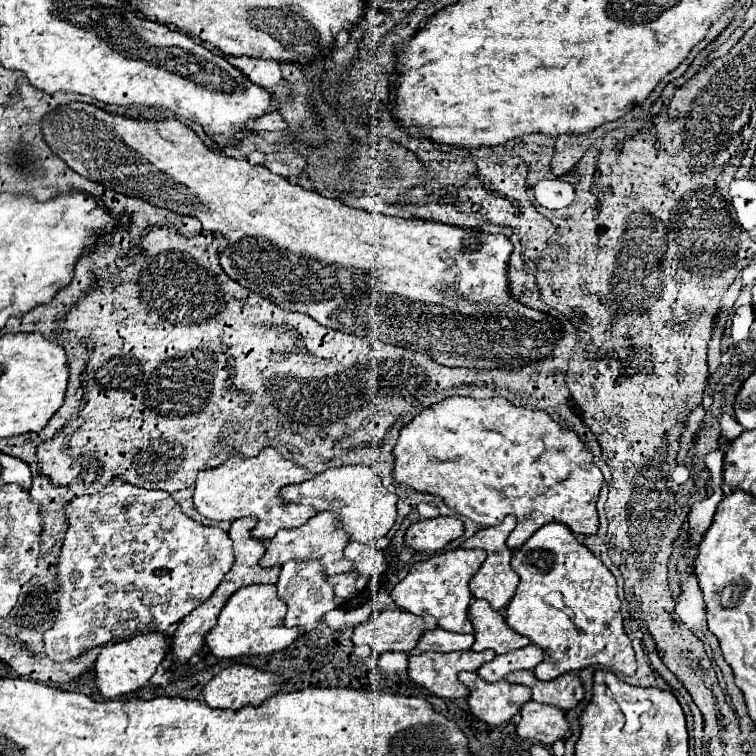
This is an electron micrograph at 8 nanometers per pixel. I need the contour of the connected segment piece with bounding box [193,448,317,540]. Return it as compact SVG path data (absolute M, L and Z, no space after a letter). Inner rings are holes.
M265 448L255 458L235 456L219 468L199 472L193 500L199 514L203 514L209 520L237 520L243 516L257 518L259 522L253 530L253 536L259 540L271 540L279 530L299 528L303 526L303 522L307 522L307 518L313 518L317 514L311 506L285 504L285 500L279 496L279 490L283 486L299 484L311 478L315 478L313 472L305 470L303 466L291 460L281 458L281 454L275 448Z

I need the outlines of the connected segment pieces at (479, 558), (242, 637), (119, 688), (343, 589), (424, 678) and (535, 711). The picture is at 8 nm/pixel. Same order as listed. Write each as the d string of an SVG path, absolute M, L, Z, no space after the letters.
M455 548L443 554L433 554L427 560L421 560L411 566L409 574L393 588L391 598L395 604L417 616L435 616L439 626L449 632L461 632L465 624L465 632L473 632L473 624L469 622L467 610L475 600L469 590L469 580L481 568L485 560L483 550L465 550Z
M251 584L239 588L223 608L213 630L207 632L205 644L217 658L235 658L249 654L273 654L285 650L299 636L299 628L287 628L285 618L287 606L277 596L275 584Z
M157 632L137 634L129 640L123 640L117 644L107 644L101 648L101 652L95 660L95 686L99 688L99 694L107 700L137 692L157 672L163 658L165 658L165 636L157 634Z
M347 572L347 574L339 574L339 576L329 576L329 584L335 590L335 596L349 596L355 592L355 582L357 582L357 574L355 572Z
M493 650L483 652L423 652L409 656L409 678L441 698L467 698L469 690L457 678L461 670L479 670L495 658Z
M529 700L521 708L521 720L517 724L517 734L521 738L531 738L541 744L553 744L555 740L565 740L571 736L565 712L555 706L537 704Z

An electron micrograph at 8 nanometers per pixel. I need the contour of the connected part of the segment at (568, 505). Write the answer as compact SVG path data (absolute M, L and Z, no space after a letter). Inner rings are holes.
M453 396L453 398L447 398L427 410L423 410L417 418L413 418L407 426L401 428L401 436L393 448L393 456L395 456L395 480L399 484L407 484L419 492L431 492L431 494L437 494L445 500L445 504L449 508L453 508L457 514L461 516L467 516L471 518L473 522L477 522L479 526L487 528L487 526L497 526L499 522L503 522L503 518L507 514L515 514L517 516L517 526L513 530L513 534L509 536L507 540L507 546L511 550L517 550L523 546L523 542L527 538L533 536L533 532L537 532L541 526L549 524L549 522L561 522L565 524L571 532L575 534L583 534L583 536L591 536L597 532L599 528L599 518L597 518L597 508L595 508L595 502L599 498L599 490L603 486L603 472L599 470L599 466L593 462L593 454L589 448L585 448L585 444L577 438L577 434L573 430L563 430L559 424L555 424L547 412L541 412L541 410L527 410L527 408L521 408L521 406L513 406L511 402L507 402L505 398L501 396L495 396L495 398L487 398L487 400L475 400L475 398L459 398L459 396Z

